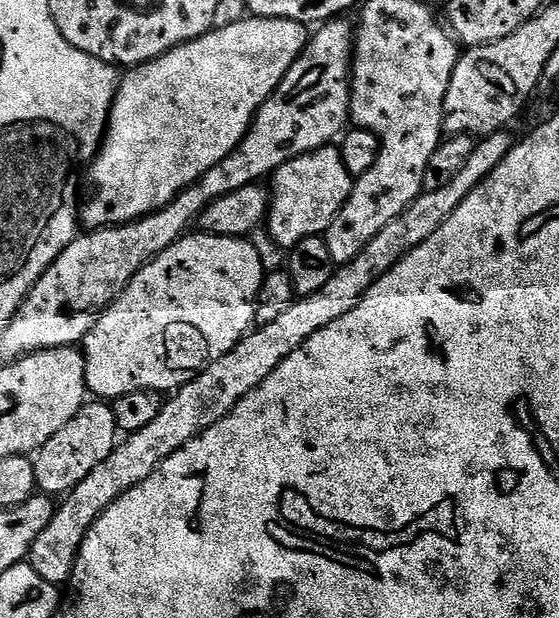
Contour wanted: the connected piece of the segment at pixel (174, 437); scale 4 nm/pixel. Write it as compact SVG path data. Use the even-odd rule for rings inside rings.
M501 130L483 137L477 143L474 154L466 158L466 166L462 166L462 170L458 170L458 174L454 174L454 178L450 178L450 182L442 186L442 190L421 192L411 206L402 210L398 218L394 218L394 222L386 222L386 226L382 226L382 230L378 230L378 234L374 234L374 238L370 238L370 242L362 246L362 254L358 254L358 258L339 265L330 282L326 282L326 286L322 286L318 294L293 300L289 308L282 310L282 314L274 318L274 322L253 327L234 346L234 350L222 354L222 358L218 358L218 362L210 365L205 372L199 372L189 384L183 384L171 393L161 403L158 418L154 418L150 426L131 433L125 439L128 440L125 444L124 441L117 443L110 458L106 458L102 466L94 466L94 470L90 470L90 474L86 474L82 482L78 482L75 490L63 497L64 505L61 503L57 507L46 530L42 530L38 538L34 538L27 563L48 582L57 586L67 585L72 579L80 547L96 519L119 496L150 478L150 474L156 472L156 467L163 460L170 458L194 437L200 436L210 426L226 418L226 414L230 414L234 406L238 406L242 397L250 394L250 390L257 388L266 378L270 378L276 367L287 356L294 354L294 350L298 350L298 346L306 338L330 326L330 322L342 318L342 314L352 309L378 278L385 276L399 260L406 258L410 250L422 246L422 242L426 242L426 238L430 238L430 234L434 234L434 230L438 230L438 226L442 226L442 222L446 222L446 218L450 218L450 214L454 214L454 210L462 206L464 199L498 167L502 158L510 154L514 143L514 137L510 133L511 131Z

